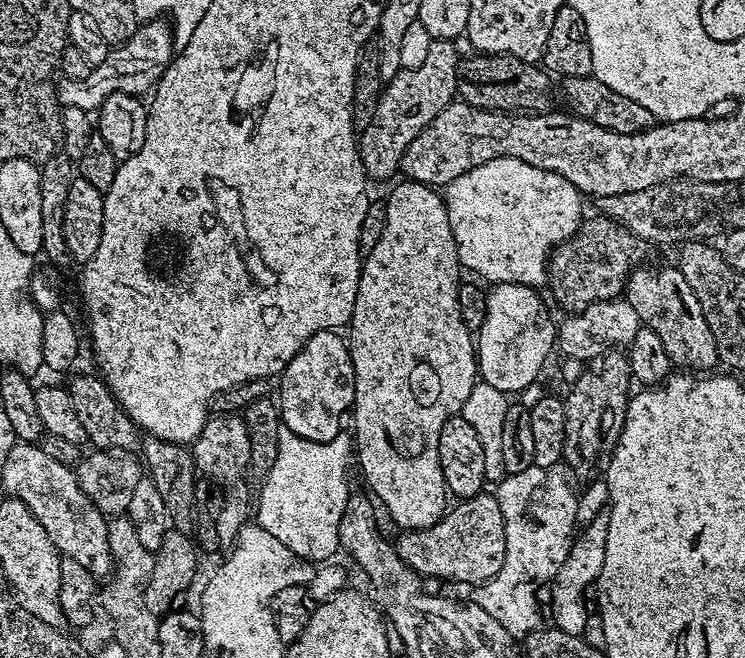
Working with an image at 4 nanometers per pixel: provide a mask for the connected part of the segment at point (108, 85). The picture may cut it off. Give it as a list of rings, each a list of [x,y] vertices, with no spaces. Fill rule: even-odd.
[[[163,19],[145,21],[137,27],[136,32],[125,44],[111,49],[104,61],[95,65],[86,78],[61,77],[56,84],[57,99],[67,109],[70,107],[95,111],[110,94],[117,91],[126,91],[139,96],[146,90],[150,94],[155,93],[156,83],[172,63],[173,55],[174,41],[171,27]]]

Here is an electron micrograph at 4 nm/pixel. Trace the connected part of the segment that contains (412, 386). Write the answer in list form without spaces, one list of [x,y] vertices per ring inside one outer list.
[[[403,183],[389,194],[388,217],[380,228],[380,240],[374,241],[363,257],[350,321],[352,337],[348,336],[346,343],[352,353],[356,379],[350,412],[350,421],[356,425],[355,459],[360,459],[360,472],[372,487],[371,495],[380,496],[379,503],[382,508],[384,503],[397,529],[411,530],[434,526],[449,507],[442,466],[436,463],[436,434],[450,417],[461,415],[467,394],[478,381],[478,373],[477,345],[468,344],[469,330],[460,321],[458,290],[462,265],[454,254],[443,195],[426,184]]]

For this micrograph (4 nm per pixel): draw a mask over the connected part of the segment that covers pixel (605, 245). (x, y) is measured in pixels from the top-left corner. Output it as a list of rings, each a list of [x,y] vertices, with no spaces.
[[[596,214],[593,220],[585,219],[580,229],[576,231],[564,244],[559,244],[553,250],[551,259],[551,283],[548,286],[550,293],[568,314],[579,314],[590,304],[597,304],[599,300],[615,300],[625,291],[628,275],[634,268],[632,262],[632,247],[638,240],[621,224],[608,219],[605,215]]]

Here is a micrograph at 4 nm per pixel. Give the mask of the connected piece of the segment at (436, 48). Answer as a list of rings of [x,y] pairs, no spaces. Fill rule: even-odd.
[[[433,39],[432,45],[430,46],[430,51],[426,53],[426,58],[418,66],[413,68],[401,68],[400,72],[397,74],[392,81],[385,83],[383,85],[384,93],[380,96],[380,101],[376,104],[376,109],[372,112],[372,117],[368,120],[368,125],[364,128],[364,133],[361,131],[358,136],[358,147],[360,149],[360,161],[364,167],[364,175],[369,181],[372,180],[388,180],[392,175],[397,175],[400,172],[400,163],[402,158],[406,154],[406,150],[410,146],[410,142],[414,142],[414,138],[418,138],[418,134],[422,134],[422,130],[426,126],[430,126],[430,122],[434,122],[434,118],[438,118],[440,113],[447,104],[453,103],[454,97],[456,96],[456,66],[458,63],[458,55],[456,56],[456,44],[451,40],[435,40]]]

